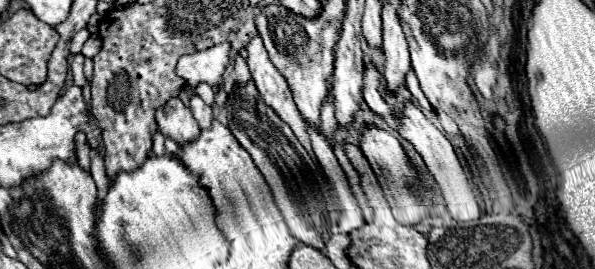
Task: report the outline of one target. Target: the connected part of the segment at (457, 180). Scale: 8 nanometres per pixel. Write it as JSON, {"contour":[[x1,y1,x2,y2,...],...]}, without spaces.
{"contour":[[368,66,368,68,366,68,362,94,364,94,366,104,368,104,376,114,380,114,380,116,388,122,388,126,396,128,396,130,402,134,402,138,410,140,410,142,414,144,414,148,420,152,420,156,424,158,424,162,426,162,426,166,428,166,428,172,430,172,430,174,436,178,436,182,440,184,440,190,442,190,444,200,446,200,446,208,448,208,448,212,452,214,452,218,454,218,454,220,462,220,462,222,464,222,464,220,476,220,476,218,478,218,478,204,476,204,474,194,472,194,472,190,470,190,470,186,468,186,468,180,466,180,464,170,462,170,462,166,460,166,460,162,458,162,458,156,456,156,452,144,446,140,446,136,444,136,414,104,410,104,410,102,404,104,404,110,402,110,402,112,396,112,396,110,384,100,384,96,382,96,382,90,380,90,380,74,374,70,374,66]]}

